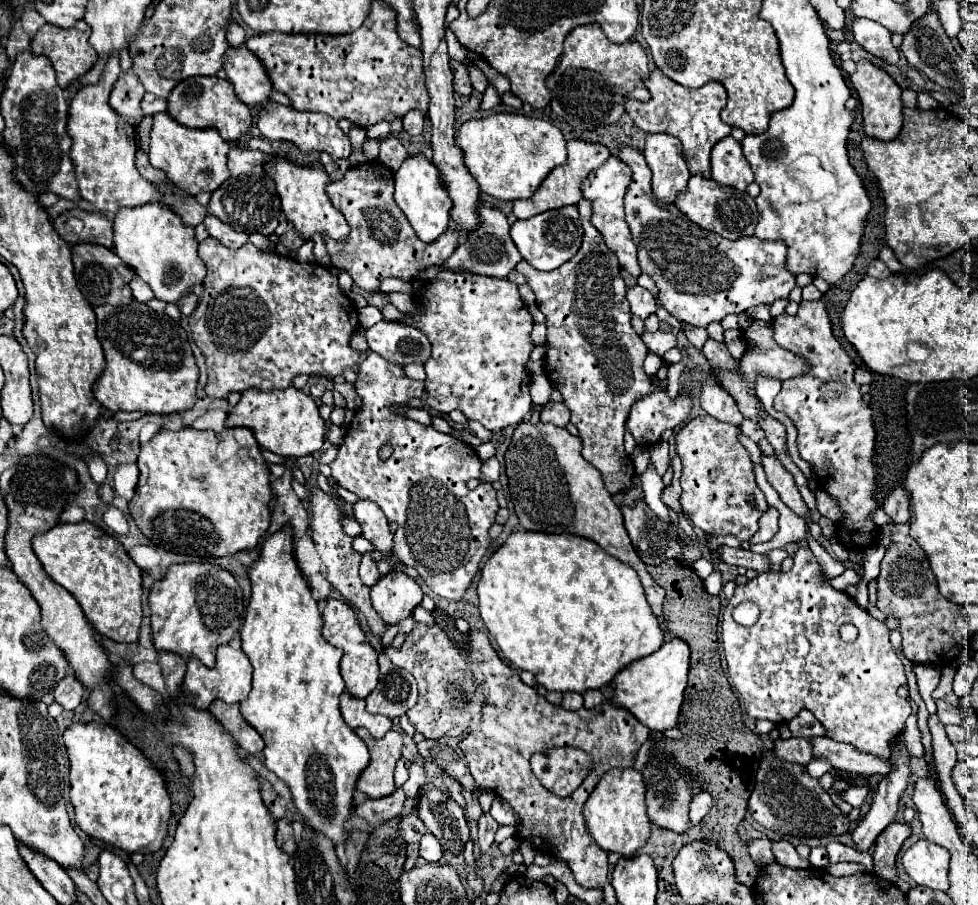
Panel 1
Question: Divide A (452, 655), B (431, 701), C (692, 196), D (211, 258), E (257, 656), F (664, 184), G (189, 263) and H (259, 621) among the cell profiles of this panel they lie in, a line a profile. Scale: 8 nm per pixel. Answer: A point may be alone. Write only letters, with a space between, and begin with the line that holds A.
A B
C
D
E H
F
G

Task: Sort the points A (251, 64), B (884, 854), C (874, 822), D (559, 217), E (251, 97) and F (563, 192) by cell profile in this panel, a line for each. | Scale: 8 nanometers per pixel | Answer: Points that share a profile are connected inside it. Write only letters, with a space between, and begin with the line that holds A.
A E
B
C
D
F

